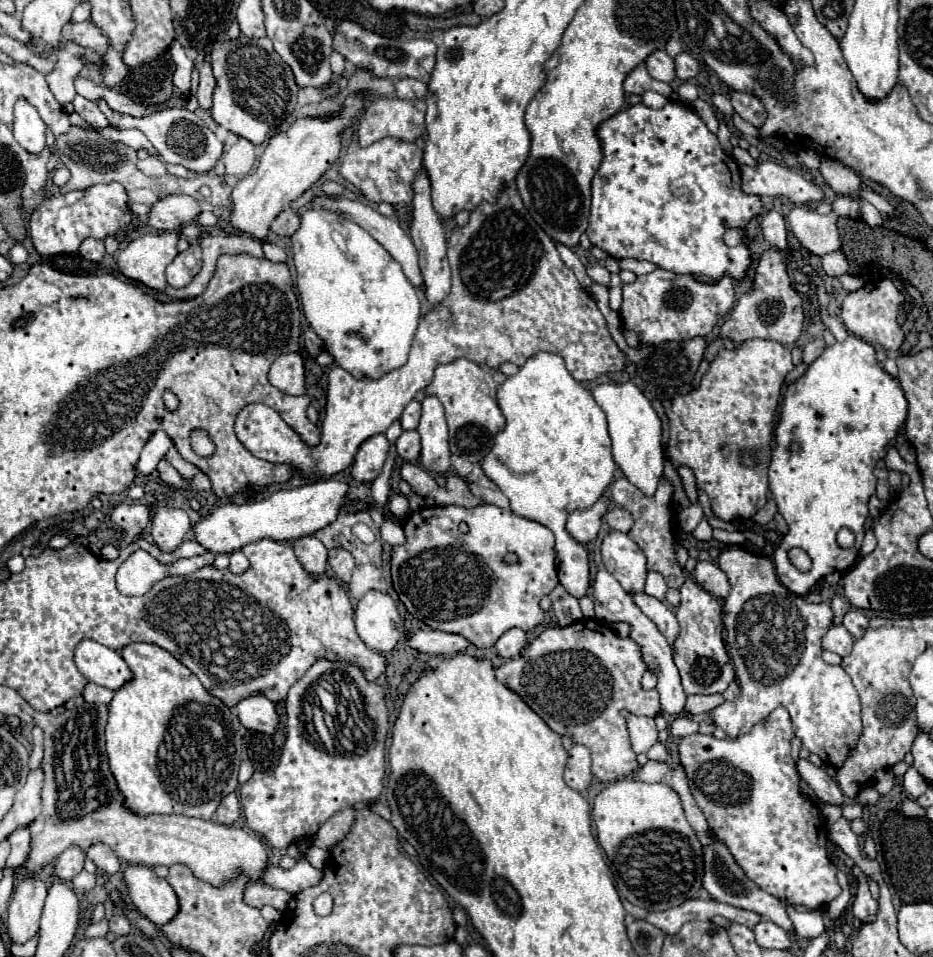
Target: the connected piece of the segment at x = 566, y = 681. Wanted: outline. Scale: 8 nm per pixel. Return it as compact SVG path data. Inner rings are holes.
M579 620L565 628L547 628L539 634L517 658L501 664L495 674L497 678L517 692L527 706L537 712L546 724L560 736L568 735L575 744L583 744L591 750L593 756L593 774L603 782L613 782L629 776L639 768L637 756L631 750L627 720L621 718L621 710L627 710L635 716L657 716L659 714L659 694L655 690L643 690L641 678L647 672L647 664L641 654L641 646L633 638L621 638L611 628L597 624L597 628L589 628L587 622ZM539 704L553 704L553 717L542 712Z

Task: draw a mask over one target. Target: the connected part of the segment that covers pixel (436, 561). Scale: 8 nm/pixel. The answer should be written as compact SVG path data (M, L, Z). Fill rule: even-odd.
M485 504L473 510L459 506L421 508L409 514L403 532L407 542L403 546L393 546L391 550L391 582L407 612L417 620L433 630L459 634L477 648L491 648L509 628L531 630L543 622L545 612L539 608L539 600L559 584L553 554L555 538L549 528L505 512L493 504ZM459 522L469 526L467 534L459 530ZM507 552L517 554L515 564L503 560Z

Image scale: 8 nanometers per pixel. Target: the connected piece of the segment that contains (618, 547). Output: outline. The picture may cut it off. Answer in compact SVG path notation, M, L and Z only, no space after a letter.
M609 532L601 544L605 568L619 580L629 594L643 592L645 588L645 556L643 550L623 532Z

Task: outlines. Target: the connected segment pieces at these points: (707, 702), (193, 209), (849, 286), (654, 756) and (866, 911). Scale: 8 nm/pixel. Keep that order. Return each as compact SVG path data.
M721 694L713 696L689 696L685 702L685 712L687 714L701 714L701 712L711 712L719 704L723 704L725 698Z
M167 196L159 200L151 214L149 226L159 232L173 232L181 230L181 226L191 224L201 214L201 202L191 196Z
M849 274L839 276L839 282L841 282L843 288L849 290L849 292L855 292L855 290L859 290L865 285L865 282L860 277L849 276Z
M657 742L655 746L651 746L651 750L647 752L647 756L649 756L649 760L663 760L663 762L669 760L669 752L667 752L665 744L661 744L661 742Z
M855 870L855 876L857 876L857 882L859 882L859 888L857 888L857 894L855 894L855 900L853 900L853 916L861 922L863 920L873 920L877 902L873 900L873 896L869 892L867 876L859 870Z

